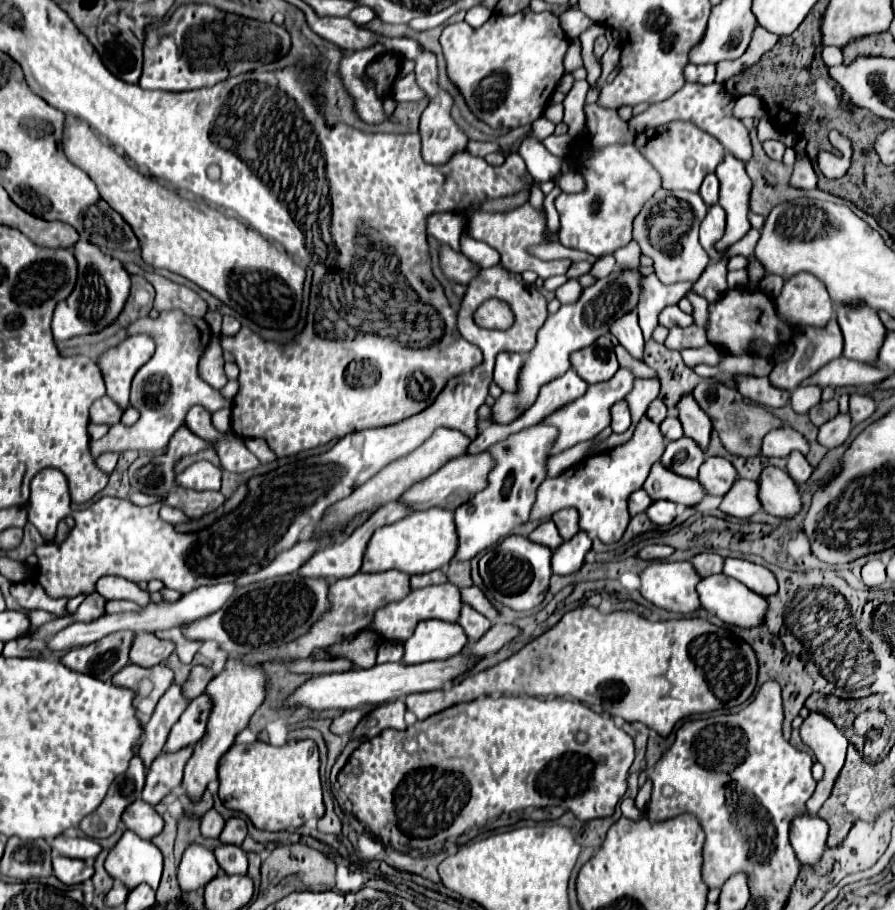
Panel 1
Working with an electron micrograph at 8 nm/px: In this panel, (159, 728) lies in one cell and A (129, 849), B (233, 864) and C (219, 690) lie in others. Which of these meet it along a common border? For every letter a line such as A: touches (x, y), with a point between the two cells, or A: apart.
A: apart
B: apart
C: apart

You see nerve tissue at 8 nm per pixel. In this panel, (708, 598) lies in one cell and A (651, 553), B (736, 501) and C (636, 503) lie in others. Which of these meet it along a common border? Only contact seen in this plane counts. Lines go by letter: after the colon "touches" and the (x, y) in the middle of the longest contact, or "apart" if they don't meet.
A: apart
B: apart
C: apart

